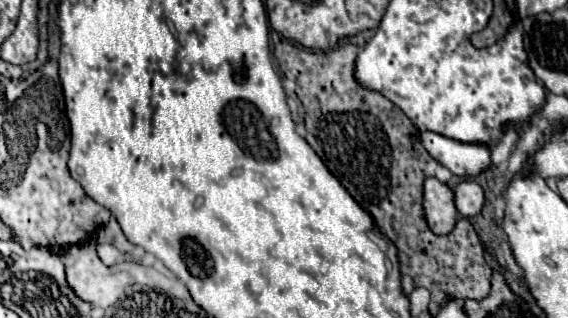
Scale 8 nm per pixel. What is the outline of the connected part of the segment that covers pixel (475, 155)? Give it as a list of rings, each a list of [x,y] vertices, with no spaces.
[[[433,131],[421,133],[427,153],[457,177],[477,177],[491,167],[491,147],[483,143],[461,143]]]

